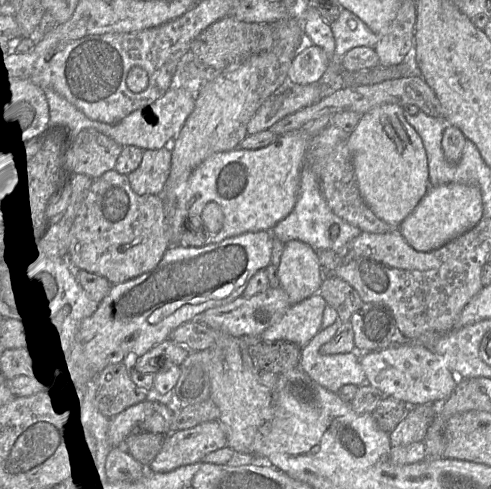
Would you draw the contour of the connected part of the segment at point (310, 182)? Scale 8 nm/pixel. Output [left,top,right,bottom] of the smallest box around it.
[270,161,362,267]

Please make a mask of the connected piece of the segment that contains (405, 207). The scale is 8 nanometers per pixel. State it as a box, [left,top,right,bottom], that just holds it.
[347,104,429,226]

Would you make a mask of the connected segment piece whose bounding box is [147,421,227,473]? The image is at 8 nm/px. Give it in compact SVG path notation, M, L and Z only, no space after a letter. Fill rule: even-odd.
M209 421L193 428L172 431L164 436L162 448L147 469L165 473L181 466L202 462L207 454L226 445L227 436L219 421Z

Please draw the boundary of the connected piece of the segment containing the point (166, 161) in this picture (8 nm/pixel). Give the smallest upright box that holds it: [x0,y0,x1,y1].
[127,147,172,195]

